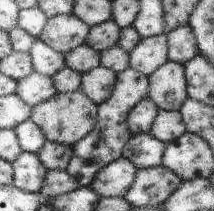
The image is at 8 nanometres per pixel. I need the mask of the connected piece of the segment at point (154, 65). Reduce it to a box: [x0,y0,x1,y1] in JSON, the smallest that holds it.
[131,33,170,77]

